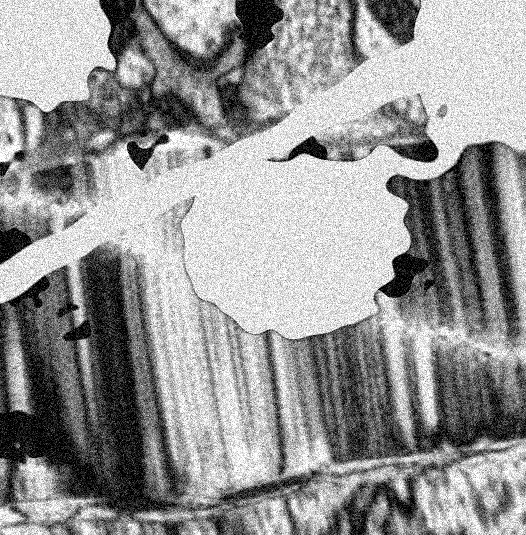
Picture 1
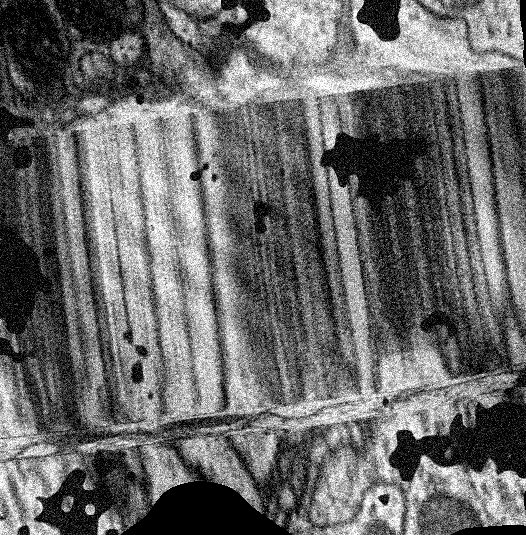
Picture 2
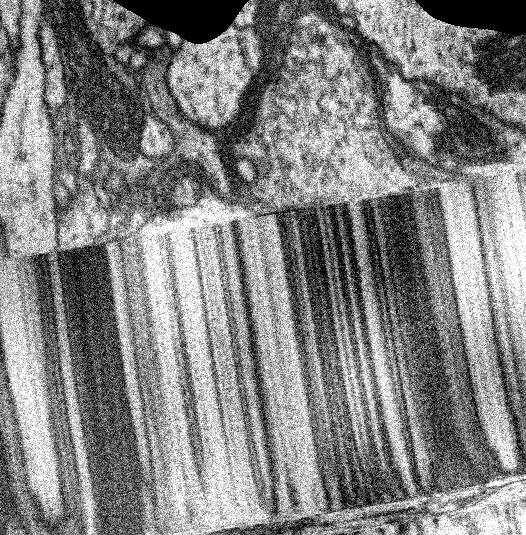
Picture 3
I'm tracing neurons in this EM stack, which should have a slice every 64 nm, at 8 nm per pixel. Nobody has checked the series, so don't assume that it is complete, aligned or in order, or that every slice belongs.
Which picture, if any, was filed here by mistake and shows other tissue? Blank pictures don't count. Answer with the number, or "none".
none

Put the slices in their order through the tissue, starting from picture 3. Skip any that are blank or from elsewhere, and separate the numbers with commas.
3, 1, 2

